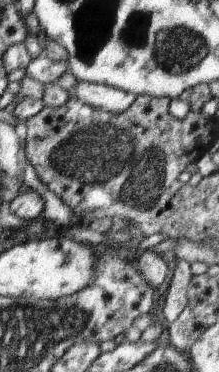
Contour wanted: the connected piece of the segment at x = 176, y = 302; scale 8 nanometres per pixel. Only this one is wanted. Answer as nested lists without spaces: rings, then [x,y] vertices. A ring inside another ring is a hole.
[[[176,260],[172,278],[170,280],[166,296],[164,296],[164,304],[162,304],[162,316],[169,324],[178,318],[180,312],[184,310],[188,298],[186,298],[186,290],[190,282],[190,267],[186,260]]]

